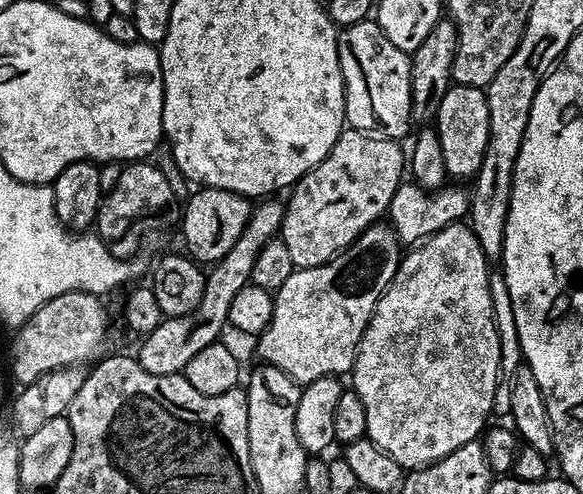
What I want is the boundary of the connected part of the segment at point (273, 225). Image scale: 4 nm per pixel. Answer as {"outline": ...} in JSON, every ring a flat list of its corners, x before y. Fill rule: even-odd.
{"outline":[[268,197,257,202,250,213,250,221,246,221,246,229,242,229,242,237,234,241,234,249,230,249,230,253,226,253,226,257,222,257,219,263,207,272,200,304,182,317,164,318,158,329,139,340,140,348,134,351,134,358,140,362,142,369,146,369,146,373,179,375,195,355,206,349,206,345,217,342,223,336,220,334,223,333,224,327,229,326,230,305,234,302,238,289,249,286,252,266,258,253,262,253,262,245,279,236,285,206,285,200,280,197]]}

